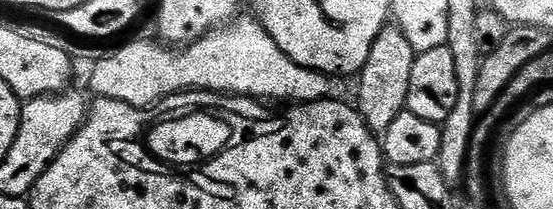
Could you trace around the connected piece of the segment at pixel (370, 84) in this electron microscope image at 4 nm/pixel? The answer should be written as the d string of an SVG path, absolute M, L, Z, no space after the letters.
M399 28L381 32L376 38L366 64L359 75L358 110L375 132L383 132L395 117L408 107L411 76L416 62L412 41Z

